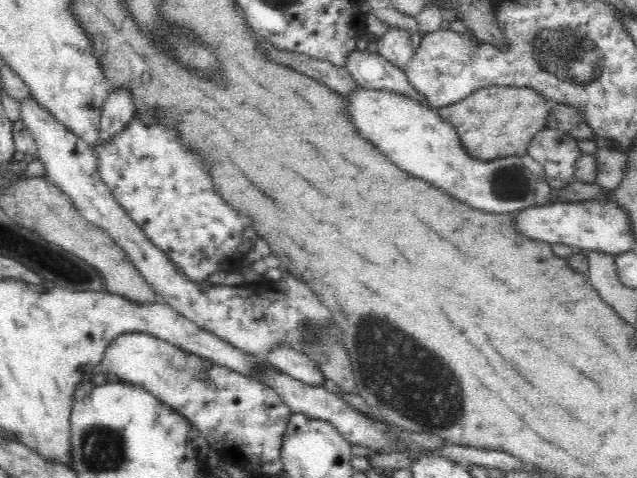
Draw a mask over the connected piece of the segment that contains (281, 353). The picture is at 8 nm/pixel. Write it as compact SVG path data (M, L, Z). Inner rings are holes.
M275 344L265 356L266 364L274 366L279 372L292 376L305 384L324 386L326 378L318 366L299 348L286 344Z

